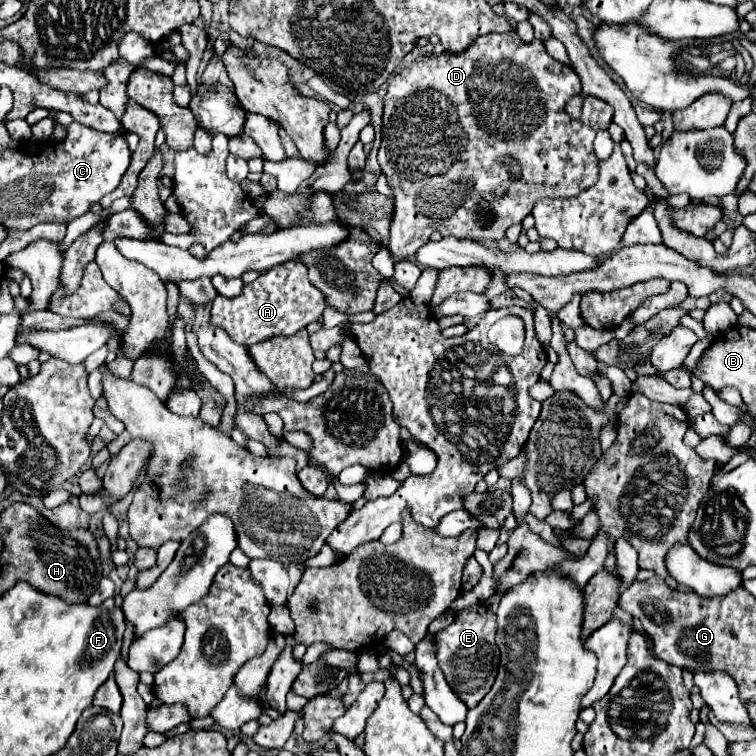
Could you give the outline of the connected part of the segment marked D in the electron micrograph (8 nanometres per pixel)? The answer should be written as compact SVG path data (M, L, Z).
M516 31L484 35L484 37L476 39L476 43L470 47L470 51L462 51L462 53L442 53L440 57L422 55L422 57L418 57L418 59L416 59L408 69L400 71L400 73L392 79L392 83L390 83L390 87L388 87L388 93L386 93L386 101L384 101L384 125L382 125L382 143L380 143L380 149L378 149L378 163L380 163L382 171L384 171L384 175L388 177L388 185L392 187L394 197L396 197L396 213L394 213L394 219L392 219L392 229L390 229L390 239L388 239L388 251L392 253L394 263L404 261L404 259L414 259L414 255L416 255L418 247L420 247L420 245L424 245L424 243L428 241L428 237L430 237L430 233L432 233L432 231L440 231L440 233L442 233L442 237L452 235L452 237L456 237L456 239L498 241L498 239L502 239L502 237L504 237L504 233L506 233L506 229L508 229L510 225L514 225L514 223L522 223L522 219L524 219L526 215L530 215L530 211L532 211L532 207L534 207L534 203L536 203L538 199L544 199L544 197L572 197L572 195L578 195L584 187L590 187L592 183L596 183L596 175L598 175L598 159L596 159L596 155L594 155L592 143L594 143L594 137L596 137L596 131L598 131L598 129L608 129L608 125L612 123L612 113L614 113L614 111L612 111L612 107L610 107L610 105L606 105L602 99L586 97L580 119L572 119L572 117L564 111L564 105L568 103L568 99L570 99L572 95L578 95L580 91L582 91L582 87L580 87L580 77L572 71L572 67L568 67L568 65L564 65L564 63L556 61L554 57L550 57L550 55L548 55L548 51L546 51L546 47L544 47L544 43L542 43L540 39L534 39L532 43L524 43L524 41L518 37L518 33L516 33Z

